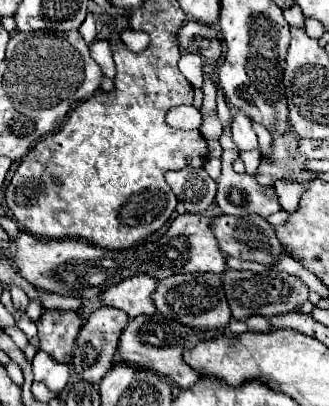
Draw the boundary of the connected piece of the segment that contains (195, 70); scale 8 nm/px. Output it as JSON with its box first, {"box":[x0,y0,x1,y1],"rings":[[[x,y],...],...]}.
{"box":[178,54,202,88],"rings":[[[184,54],[178,62],[178,68],[194,88],[202,86],[202,58],[198,54]]]}

